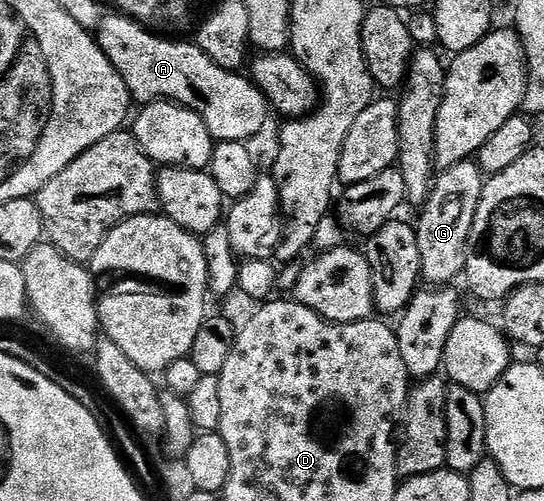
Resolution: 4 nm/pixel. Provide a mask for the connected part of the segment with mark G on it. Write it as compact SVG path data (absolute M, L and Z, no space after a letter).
M473 160L455 164L436 175L429 199L420 211L421 219L415 222L421 257L421 276L426 283L441 288L452 283L449 282L452 278L462 277L471 224L475 224L475 212L479 208L485 183L481 169Z

